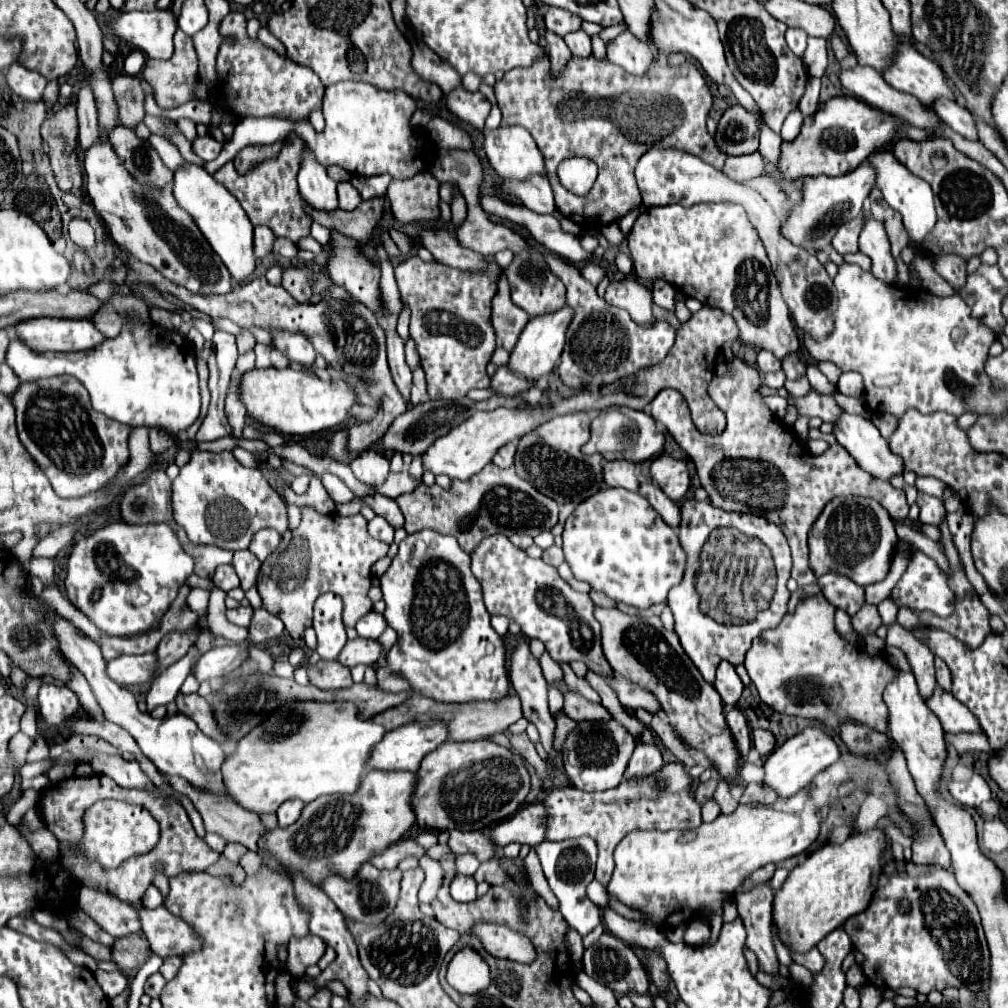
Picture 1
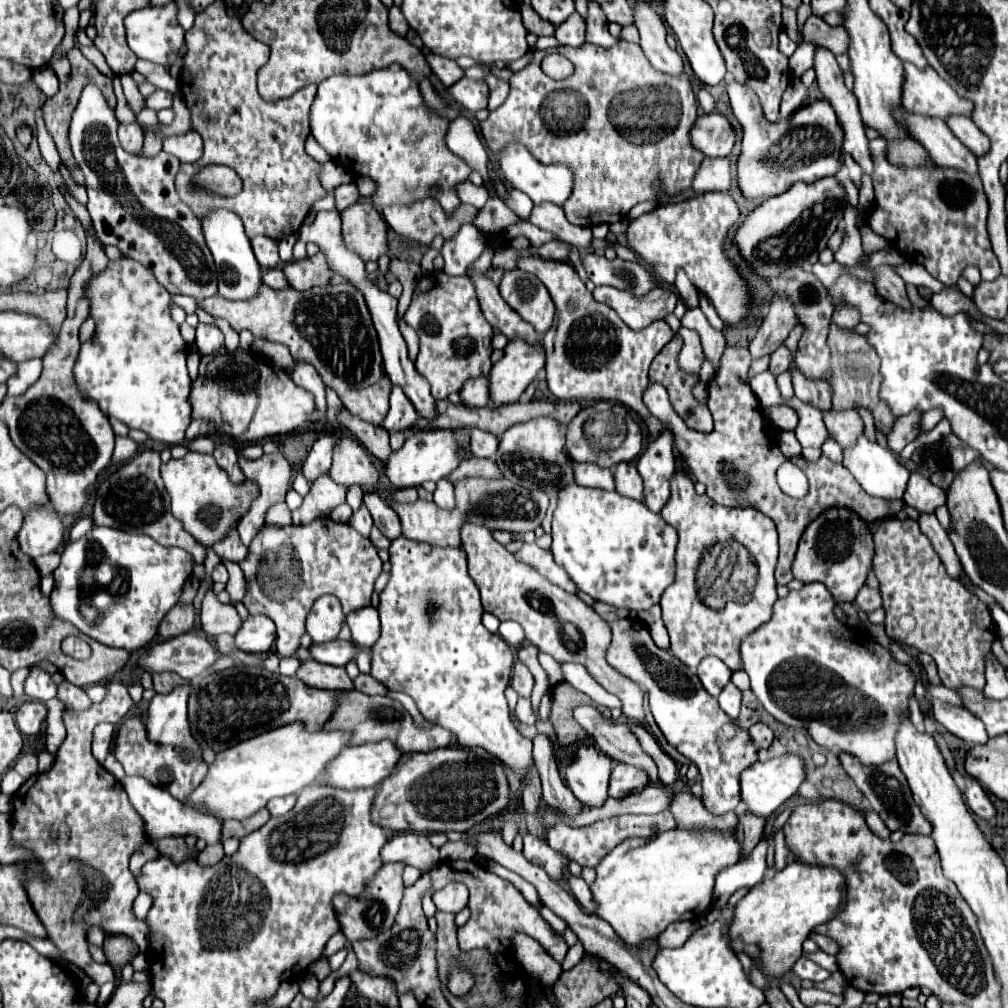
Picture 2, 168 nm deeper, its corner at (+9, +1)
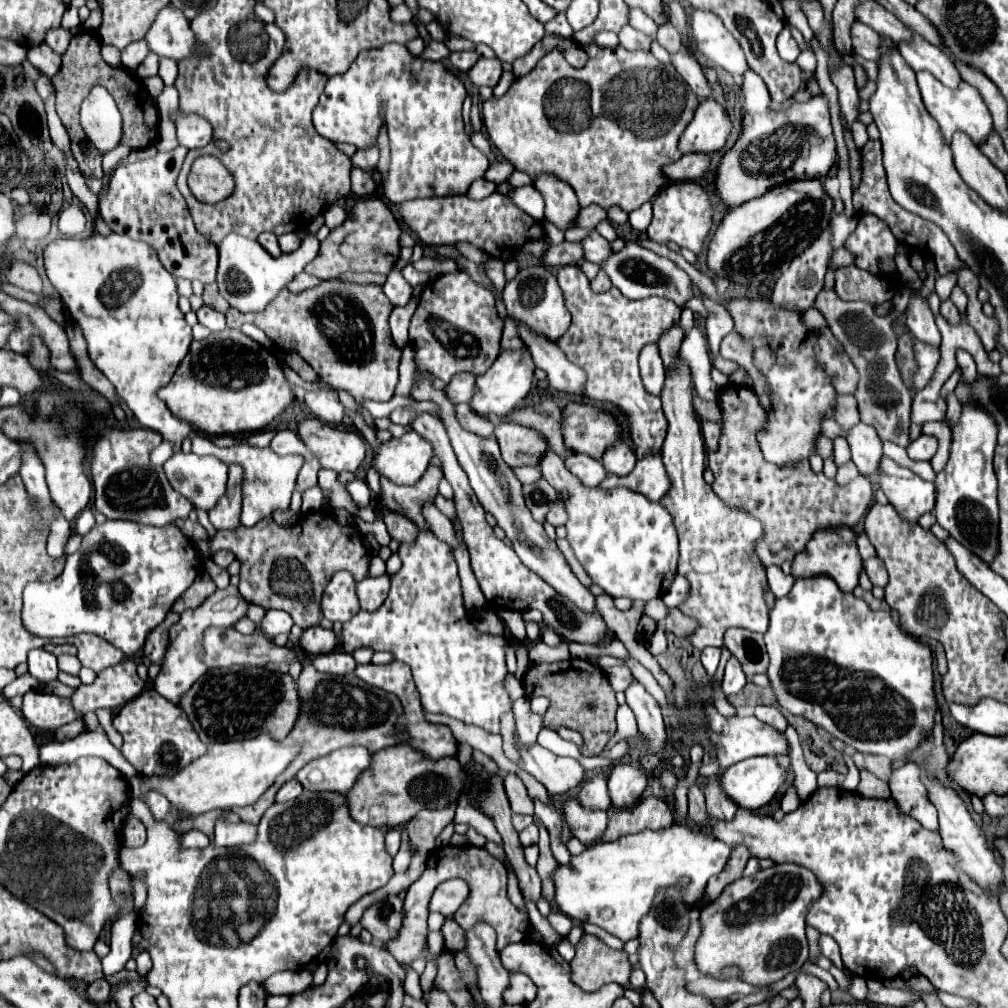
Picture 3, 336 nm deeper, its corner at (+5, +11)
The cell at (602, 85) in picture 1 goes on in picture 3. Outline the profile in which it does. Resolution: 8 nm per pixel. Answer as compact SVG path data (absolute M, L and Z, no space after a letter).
M596 44L584 46L590 52L590 60L584 68L570 66L560 52L548 52L536 68L512 82L502 98L490 98L482 104L482 122L486 112L486 132L498 154L526 172L530 178L538 174L554 174L568 182L578 192L582 208L596 202L602 208L618 204L624 212L640 208L652 200L666 184L660 168L676 162L682 154L678 150L678 138L690 124L698 100L696 94L678 80L672 70L662 72L652 54L628 52L626 48L602 48Z

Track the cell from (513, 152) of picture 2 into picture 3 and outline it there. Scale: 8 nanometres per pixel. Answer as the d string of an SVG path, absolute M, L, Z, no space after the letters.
M548 174L538 176L534 180L534 186L544 196L546 218L562 232L570 230L580 212L580 204L576 200L576 194L572 192L572 186L564 184L562 180L554 180L554 176Z

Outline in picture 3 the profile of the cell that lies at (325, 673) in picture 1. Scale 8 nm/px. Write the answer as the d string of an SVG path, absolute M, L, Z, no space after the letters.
M334 650L334 652L328 652L328 654L320 654L312 660L312 664L316 666L316 670L328 672L328 674L350 674L356 668L356 662L354 662L352 654L348 654L344 650Z

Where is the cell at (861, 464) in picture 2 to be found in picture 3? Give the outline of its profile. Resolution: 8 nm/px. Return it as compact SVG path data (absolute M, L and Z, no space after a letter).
M882 458L878 486L902 520L916 524L918 518L934 508L934 484L922 480L912 470L898 466L890 458Z

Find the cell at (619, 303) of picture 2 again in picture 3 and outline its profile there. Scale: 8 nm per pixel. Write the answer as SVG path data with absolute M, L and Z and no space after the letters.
M600 270L598 276L590 282L590 286L592 286L594 292L602 293L604 290L610 290L610 288L612 288L612 282L610 282L610 278Z

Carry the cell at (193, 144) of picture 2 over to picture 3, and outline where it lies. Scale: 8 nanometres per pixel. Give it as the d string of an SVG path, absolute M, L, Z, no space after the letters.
M176 110L170 114L170 118L176 124L176 136L178 142L186 148L204 148L206 144L215 141L216 145L222 152L229 149L229 144L224 140L214 140L212 136L212 126L206 118L198 114L186 114L182 110Z

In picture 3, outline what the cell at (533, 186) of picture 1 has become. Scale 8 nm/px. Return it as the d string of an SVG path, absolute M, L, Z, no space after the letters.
M590 230L590 236L582 244L584 244L584 254L586 254L584 258L594 264L604 264L608 256L614 252L612 242L602 238L596 230Z

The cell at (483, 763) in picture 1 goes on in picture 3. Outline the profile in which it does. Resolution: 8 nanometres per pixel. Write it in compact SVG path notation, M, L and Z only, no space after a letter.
M396 744L372 754L370 766L360 772L352 790L346 794L346 802L350 816L358 824L396 828L424 808L444 808L444 804L458 800L462 788L468 788L468 778L454 756L430 760L406 744Z

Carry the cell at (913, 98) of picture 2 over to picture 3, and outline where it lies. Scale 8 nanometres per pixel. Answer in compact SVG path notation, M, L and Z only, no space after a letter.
M916 72L916 76L918 76L920 92L922 92L922 102L924 102L926 110L930 112L930 116L938 122L940 134L942 134L942 138L944 138L946 144L952 142L952 136L956 132L968 134L974 140L976 146L980 146L992 134L992 116L990 116L988 108L984 106L984 100L982 100L980 92L976 92L976 88L972 88L966 82L962 82L956 90L952 90L952 88L940 84L928 72Z

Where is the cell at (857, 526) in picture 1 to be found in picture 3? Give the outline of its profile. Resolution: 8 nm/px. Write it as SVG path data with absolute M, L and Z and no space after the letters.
M828 528L818 530L806 546L806 552L800 552L792 560L794 578L812 578L812 576L830 576L842 592L852 592L858 586L858 576L862 568L862 558L856 546L856 534L850 528Z

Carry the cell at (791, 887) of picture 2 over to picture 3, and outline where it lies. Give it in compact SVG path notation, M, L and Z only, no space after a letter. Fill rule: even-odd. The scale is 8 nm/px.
M774 864L768 870L760 870L754 876L740 878L732 884L728 884L722 894L710 902L702 912L700 912L700 922L702 922L702 932L700 938L696 940L696 950L694 950L694 960L696 968L714 980L722 980L722 970L728 966L734 966L740 970L740 980L748 982L752 986L768 986L784 976L796 972L802 968L802 964L808 960L808 942L804 936L804 918L808 914L808 908L820 898L820 884L814 880L812 872L798 866L798 864ZM740 900L746 900L744 908L736 906Z

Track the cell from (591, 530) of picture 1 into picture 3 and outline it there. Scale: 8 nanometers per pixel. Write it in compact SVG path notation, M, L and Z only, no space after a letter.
M552 450L544 452L540 458L540 470L548 484L552 484L556 490L570 492L566 502L566 538L578 562L592 576L594 584L614 598L662 598L676 576L678 564L678 536L668 512L658 502L644 500L644 496L628 492L628 488L584 488L564 468L564 460Z

